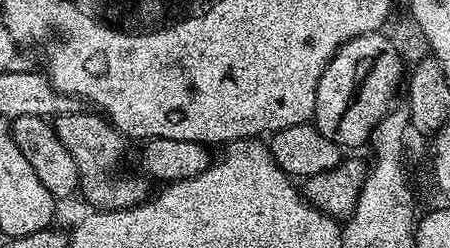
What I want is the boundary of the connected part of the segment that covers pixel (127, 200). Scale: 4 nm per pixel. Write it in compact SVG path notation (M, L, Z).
M76 108L53 118L57 140L61 140L61 144L69 148L69 156L77 160L81 194L99 210L130 210L133 206L140 206L149 197L148 179L139 172L119 174L119 161L127 154L128 139L102 113L87 110Z

